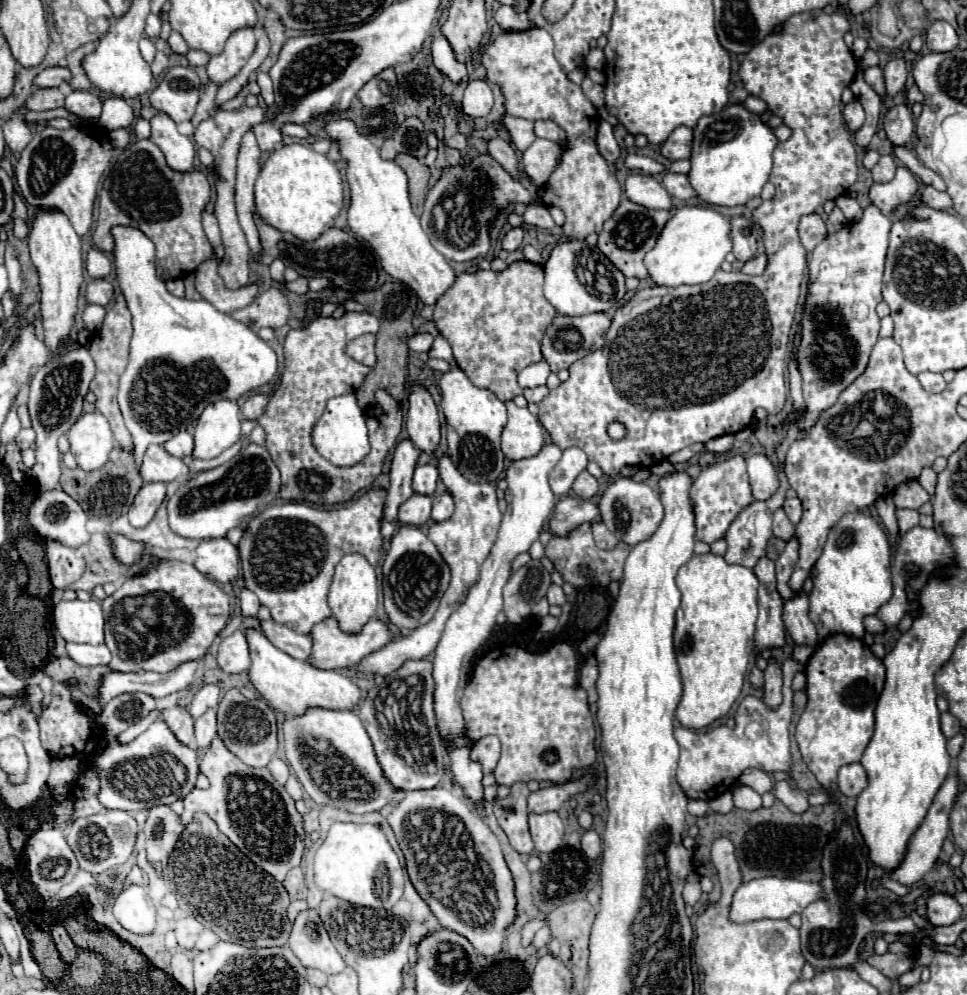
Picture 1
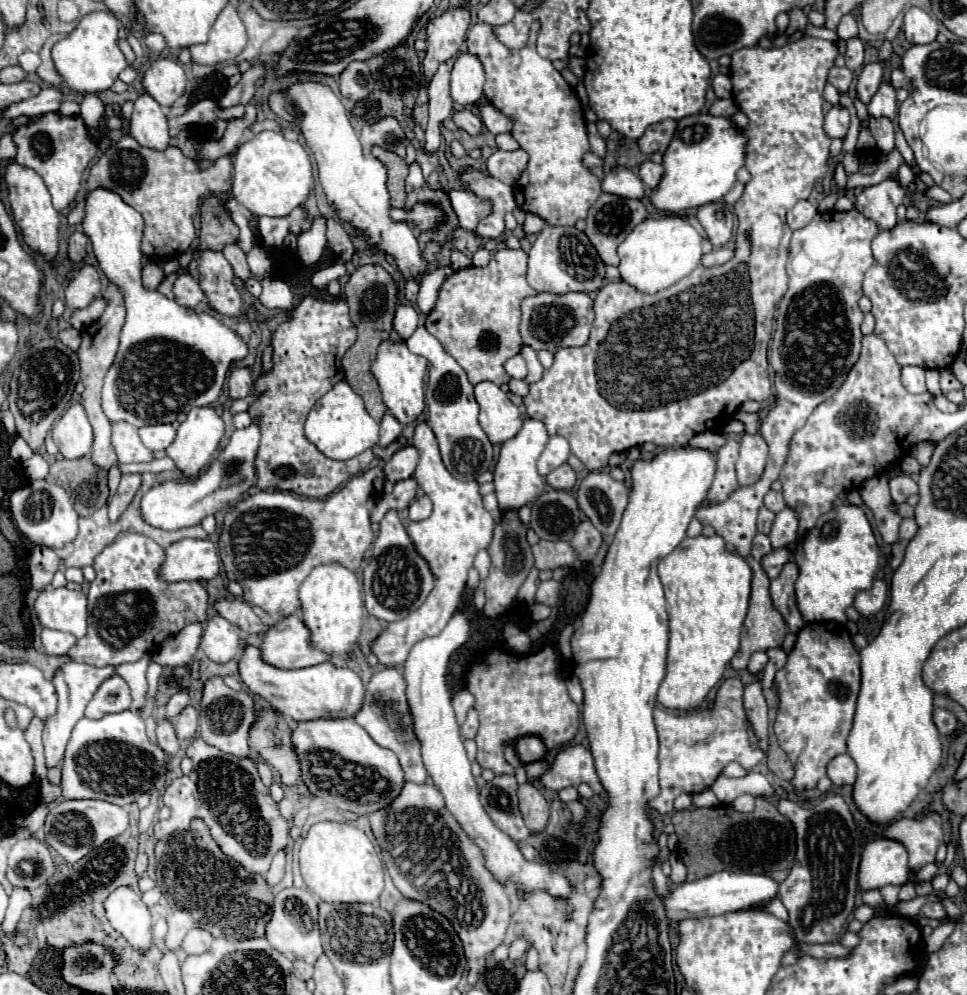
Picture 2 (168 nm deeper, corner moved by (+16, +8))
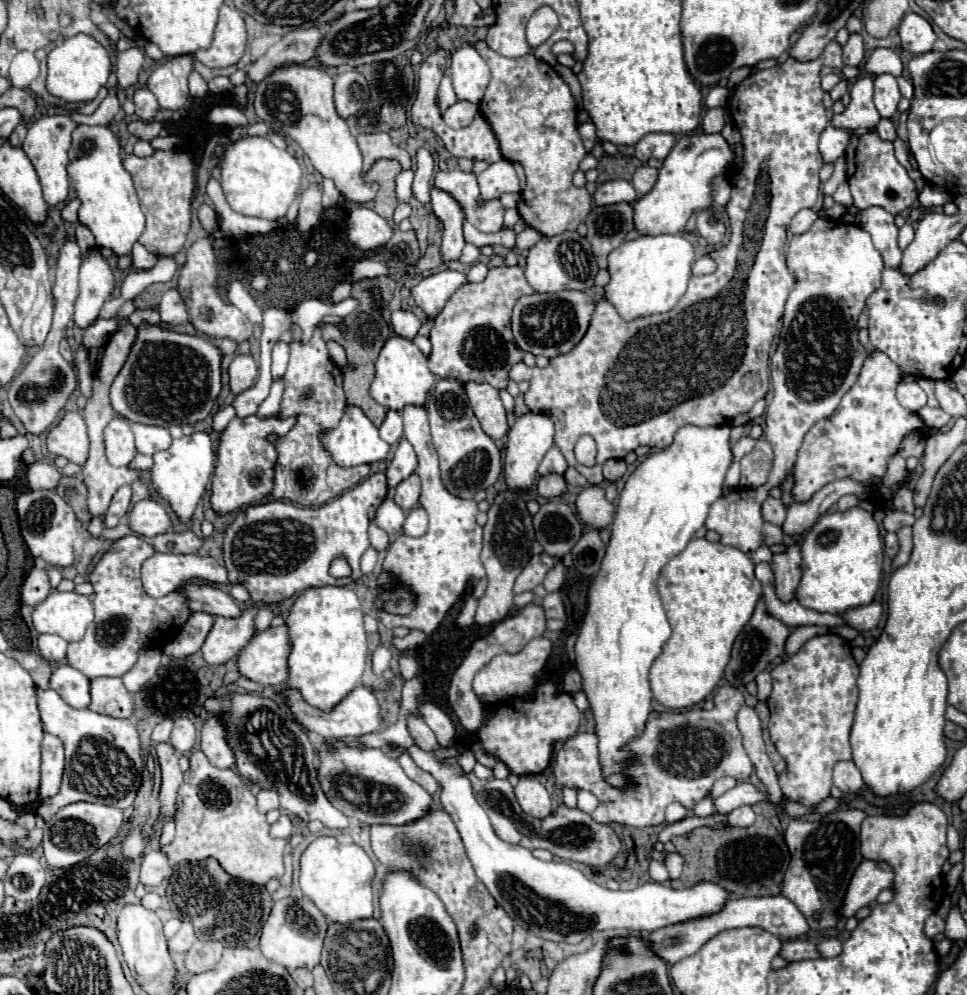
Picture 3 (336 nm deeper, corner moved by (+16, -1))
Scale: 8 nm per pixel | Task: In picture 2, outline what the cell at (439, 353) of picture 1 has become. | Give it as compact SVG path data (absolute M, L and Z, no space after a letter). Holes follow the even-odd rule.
M418 326L416 332L406 340L406 344L414 354L420 354L430 362L426 386L428 424L434 430L436 440L440 444L440 454L446 470L458 480L476 480L480 474L490 470L494 450L492 442L478 424L480 408L474 400L474 386L468 382L468 376L458 366L458 362L444 352L442 344L424 326Z

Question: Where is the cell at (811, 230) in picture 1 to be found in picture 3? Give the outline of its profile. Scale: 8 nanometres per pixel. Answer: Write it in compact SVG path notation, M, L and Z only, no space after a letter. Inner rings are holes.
M802 209L802 211L798 211L798 213L794 215L794 219L792 219L792 223L790 223L790 231L792 231L794 235L806 233L816 219L818 219L818 213L816 213L814 209Z

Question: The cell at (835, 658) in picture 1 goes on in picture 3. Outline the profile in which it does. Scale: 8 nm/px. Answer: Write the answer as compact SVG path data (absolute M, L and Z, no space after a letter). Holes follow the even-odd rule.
M836 633L812 637L808 643L804 643L804 647L794 657L790 657L788 661L784 661L772 669L774 687L766 701L770 707L768 731L770 731L772 743L776 745L778 753L788 763L786 773L780 775L780 789L788 799L800 801L804 805L816 805L830 795L832 767L838 761L850 759L848 737L850 737L854 709L856 709L856 701L858 701L856 677L858 677L858 665L852 657L850 643Z

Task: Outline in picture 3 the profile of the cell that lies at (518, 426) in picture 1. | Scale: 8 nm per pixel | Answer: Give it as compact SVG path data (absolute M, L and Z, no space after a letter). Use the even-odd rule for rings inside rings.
M466 383L466 395L482 425L482 431L494 441L502 439L508 433L508 419L498 397L498 389L490 387L488 383Z

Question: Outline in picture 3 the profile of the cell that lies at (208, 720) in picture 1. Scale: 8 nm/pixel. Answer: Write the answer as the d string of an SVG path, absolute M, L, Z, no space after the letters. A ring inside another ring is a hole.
M180 717L174 721L170 743L178 753L190 753L192 751L194 743L196 743L196 727L188 717Z

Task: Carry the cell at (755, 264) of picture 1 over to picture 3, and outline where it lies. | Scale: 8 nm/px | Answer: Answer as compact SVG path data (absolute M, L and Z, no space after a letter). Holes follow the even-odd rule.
M704 255L700 257L694 267L692 267L692 273L694 275L706 275L706 273L714 273L716 271L716 261L710 257L710 255Z

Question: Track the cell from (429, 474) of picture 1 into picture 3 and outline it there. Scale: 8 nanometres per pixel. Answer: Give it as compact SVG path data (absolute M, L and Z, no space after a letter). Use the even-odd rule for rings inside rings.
M402 439L398 443L398 449L396 449L396 453L394 453L394 457L388 465L388 471L386 471L388 485L396 487L400 481L408 479L416 471L416 465L418 465L416 463L416 453L414 453L412 445L406 439Z

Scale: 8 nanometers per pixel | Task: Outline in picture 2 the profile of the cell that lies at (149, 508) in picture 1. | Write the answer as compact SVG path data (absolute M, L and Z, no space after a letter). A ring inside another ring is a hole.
M124 474L118 486L118 492L114 494L112 502L108 504L108 518L112 522L116 522L120 518L120 514L128 508L128 504L132 502L136 490L140 488L140 474Z

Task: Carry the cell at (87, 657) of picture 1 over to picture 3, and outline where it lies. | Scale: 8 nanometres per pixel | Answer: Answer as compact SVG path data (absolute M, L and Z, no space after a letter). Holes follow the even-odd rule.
M40 635L38 637L38 647L40 647L40 655L44 659L54 661L54 663L62 663L66 659L68 641L60 639L58 635Z

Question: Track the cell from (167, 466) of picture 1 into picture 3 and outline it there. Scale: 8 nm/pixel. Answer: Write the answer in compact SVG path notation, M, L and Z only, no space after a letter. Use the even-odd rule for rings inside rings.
M112 419L104 429L106 457L114 467L126 467L136 455L134 435L130 423L124 419Z

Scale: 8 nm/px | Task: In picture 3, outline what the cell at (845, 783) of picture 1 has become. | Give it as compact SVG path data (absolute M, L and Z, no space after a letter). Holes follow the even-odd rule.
M840 761L834 767L834 785L844 795L850 795L850 793L858 793L864 787L864 781L858 767L852 761Z

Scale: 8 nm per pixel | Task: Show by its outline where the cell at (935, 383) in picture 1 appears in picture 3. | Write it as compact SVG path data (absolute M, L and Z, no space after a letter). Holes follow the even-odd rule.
M902 381L896 389L898 401L902 407L910 409L910 411L920 411L926 405L926 393L920 389L920 385L916 381Z

